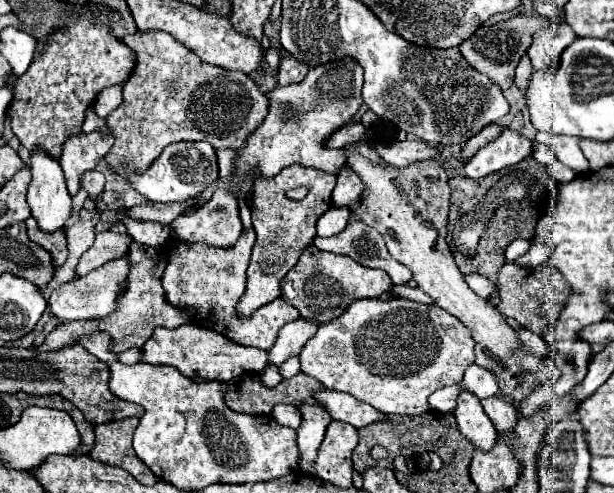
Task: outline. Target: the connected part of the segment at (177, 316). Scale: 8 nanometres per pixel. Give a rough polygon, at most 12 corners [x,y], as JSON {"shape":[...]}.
{"shape":[[131,242],[129,282],[113,314],[65,322],[41,350],[97,330],[115,352],[143,346],[157,326],[193,322],[161,286],[169,246]]}

